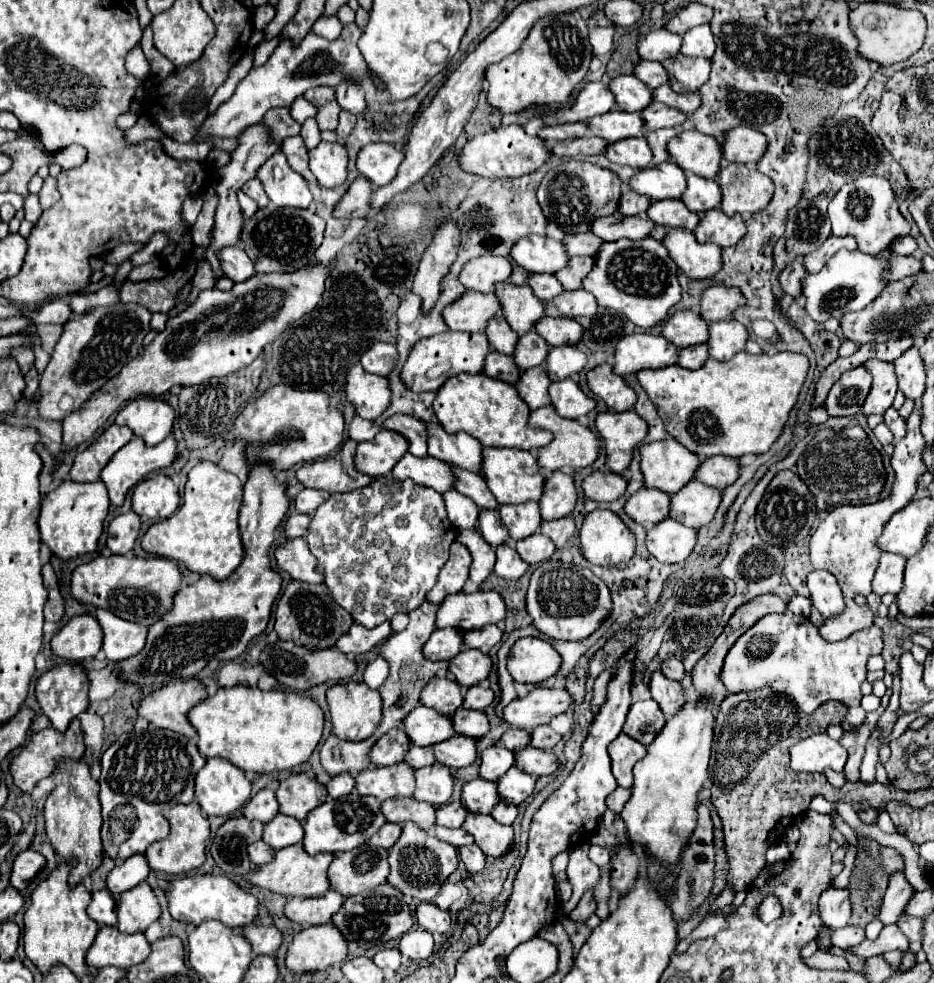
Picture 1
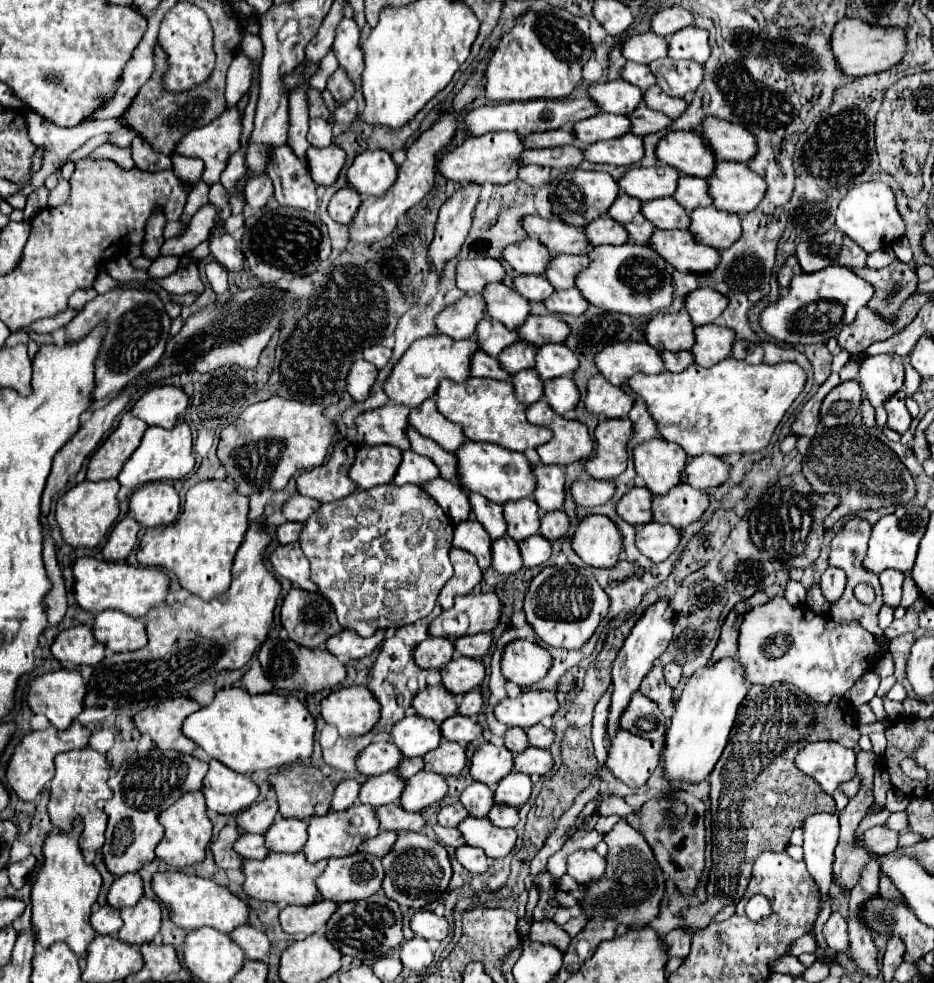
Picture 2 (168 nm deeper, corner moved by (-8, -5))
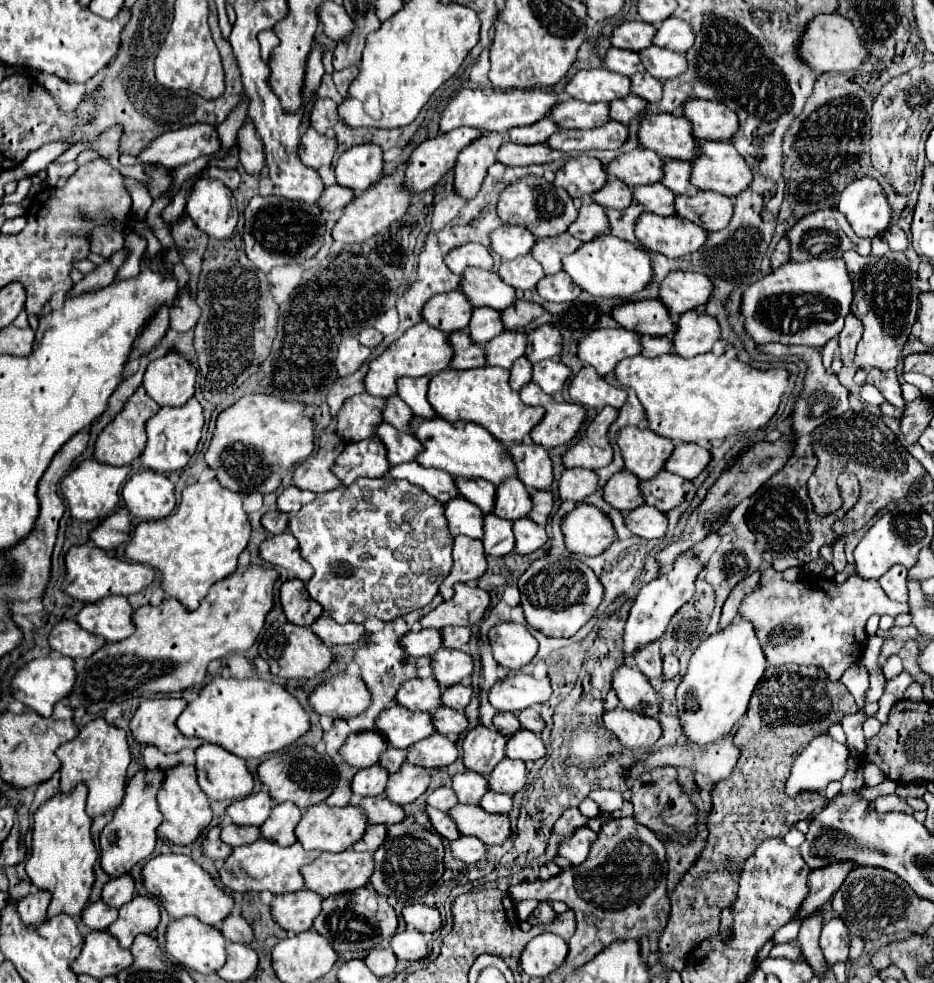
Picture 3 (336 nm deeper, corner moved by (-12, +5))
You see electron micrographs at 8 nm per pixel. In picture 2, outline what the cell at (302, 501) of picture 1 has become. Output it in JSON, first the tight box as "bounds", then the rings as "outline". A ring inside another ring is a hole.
{"bounds":[283,496,321,522],"outline":[[[291,496],[285,504],[283,504],[283,516],[291,522],[305,522],[321,504],[313,498],[305,498],[305,496]]]}

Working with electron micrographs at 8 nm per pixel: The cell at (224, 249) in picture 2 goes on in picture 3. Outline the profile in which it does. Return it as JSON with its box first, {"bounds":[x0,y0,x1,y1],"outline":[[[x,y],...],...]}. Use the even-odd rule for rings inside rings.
{"bounds":[185,176,239,240],"outline":[[[203,176],[201,180],[197,180],[197,184],[193,186],[191,196],[187,200],[185,212],[189,214],[189,218],[195,220],[199,230],[203,230],[207,236],[217,238],[217,240],[229,240],[237,226],[237,218],[239,218],[233,192],[221,180],[211,180],[209,176]]]}

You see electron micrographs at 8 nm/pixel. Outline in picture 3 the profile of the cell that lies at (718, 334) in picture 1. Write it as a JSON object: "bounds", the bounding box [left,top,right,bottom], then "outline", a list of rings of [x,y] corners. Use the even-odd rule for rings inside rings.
{"bounds":[673,310,721,358],"outline":[[[689,310],[677,322],[673,336],[673,348],[683,358],[695,358],[699,354],[711,352],[713,344],[721,338],[721,326],[717,318],[701,314],[699,310]]]}

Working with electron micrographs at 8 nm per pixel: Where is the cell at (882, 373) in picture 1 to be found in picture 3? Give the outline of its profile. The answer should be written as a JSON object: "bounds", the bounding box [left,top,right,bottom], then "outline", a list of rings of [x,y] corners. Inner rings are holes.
{"bounds":[843,252,917,370],"outline":[[[845,252],[843,260],[853,278],[855,298],[853,314],[861,318],[865,332],[857,344],[855,366],[861,370],[893,370],[899,362],[899,354],[911,334],[915,316],[917,316],[917,288],[913,280],[917,272],[911,268],[905,252],[887,252],[885,256],[861,256],[857,252]]]}

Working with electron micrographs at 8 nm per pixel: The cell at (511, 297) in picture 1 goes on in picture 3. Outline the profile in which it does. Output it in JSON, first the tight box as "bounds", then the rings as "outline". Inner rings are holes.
{"bounds":[461,266,515,310],"outline":[[[477,266],[465,270],[461,278],[461,288],[465,296],[475,306],[489,306],[493,310],[505,310],[515,300],[515,288],[505,284],[499,274],[481,270]]]}

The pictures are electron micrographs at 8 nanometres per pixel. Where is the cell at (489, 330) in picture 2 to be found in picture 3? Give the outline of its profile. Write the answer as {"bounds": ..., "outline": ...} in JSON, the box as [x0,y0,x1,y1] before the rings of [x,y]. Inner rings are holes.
{"bounds":[469,308,503,344],"outline":[[[475,308],[471,322],[469,322],[469,334],[471,340],[477,344],[487,344],[495,336],[503,332],[503,322],[501,322],[501,312],[493,308]]]}

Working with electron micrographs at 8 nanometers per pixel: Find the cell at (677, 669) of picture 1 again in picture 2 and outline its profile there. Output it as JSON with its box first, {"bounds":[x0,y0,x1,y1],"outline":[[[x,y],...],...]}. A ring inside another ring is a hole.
{"bounds":[663,662,681,688],"outline":[[[669,662],[669,664],[663,666],[663,674],[665,674],[665,682],[671,688],[675,688],[679,684],[679,680],[681,680],[681,666],[675,664],[675,662]]]}

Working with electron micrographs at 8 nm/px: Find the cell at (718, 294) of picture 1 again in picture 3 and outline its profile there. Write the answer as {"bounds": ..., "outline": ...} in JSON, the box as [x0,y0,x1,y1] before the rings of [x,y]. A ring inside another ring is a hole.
{"bounds":[659,272,715,318],"outline":[[[677,272],[661,284],[659,300],[671,310],[671,316],[677,318],[689,310],[703,308],[713,296],[715,286],[709,278],[697,272]]]}

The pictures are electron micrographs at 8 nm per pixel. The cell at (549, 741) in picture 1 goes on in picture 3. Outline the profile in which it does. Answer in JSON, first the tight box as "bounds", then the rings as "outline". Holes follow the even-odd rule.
{"bounds":[519,708,545,734],"outline":[[[533,708],[523,710],[523,712],[519,714],[519,720],[521,720],[521,726],[523,726],[525,730],[531,730],[531,732],[535,732],[535,734],[539,734],[539,732],[545,728],[545,720],[543,720],[541,714],[535,712]]]}

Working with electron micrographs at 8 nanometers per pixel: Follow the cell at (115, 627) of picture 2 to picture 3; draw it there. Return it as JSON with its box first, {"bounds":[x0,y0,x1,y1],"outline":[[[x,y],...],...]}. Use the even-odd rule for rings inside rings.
{"bounds":[77,596,133,642],"outline":[[[125,596],[103,598],[101,602],[85,604],[77,614],[77,622],[91,634],[99,634],[105,640],[119,642],[133,634],[133,606]]]}

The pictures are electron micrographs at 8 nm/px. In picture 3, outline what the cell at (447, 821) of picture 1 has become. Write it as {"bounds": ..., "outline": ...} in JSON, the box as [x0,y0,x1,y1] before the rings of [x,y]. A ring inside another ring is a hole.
{"bounds":[427,788,459,812],"outline":[[[437,788],[437,790],[433,790],[433,792],[429,794],[427,804],[433,806],[433,808],[439,808],[439,810],[443,810],[443,812],[447,812],[447,810],[451,810],[453,806],[457,806],[459,802],[457,802],[457,796],[455,796],[455,792],[453,792],[451,788]]]}

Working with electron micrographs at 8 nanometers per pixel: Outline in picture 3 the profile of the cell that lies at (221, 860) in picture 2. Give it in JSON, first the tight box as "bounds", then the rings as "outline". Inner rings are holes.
{"bounds":[203,826,233,862],"outline":[[[215,826],[207,832],[207,838],[203,842],[203,852],[205,852],[205,856],[209,856],[213,860],[223,862],[233,852],[233,848],[227,846],[219,834],[221,834],[221,826]]]}

